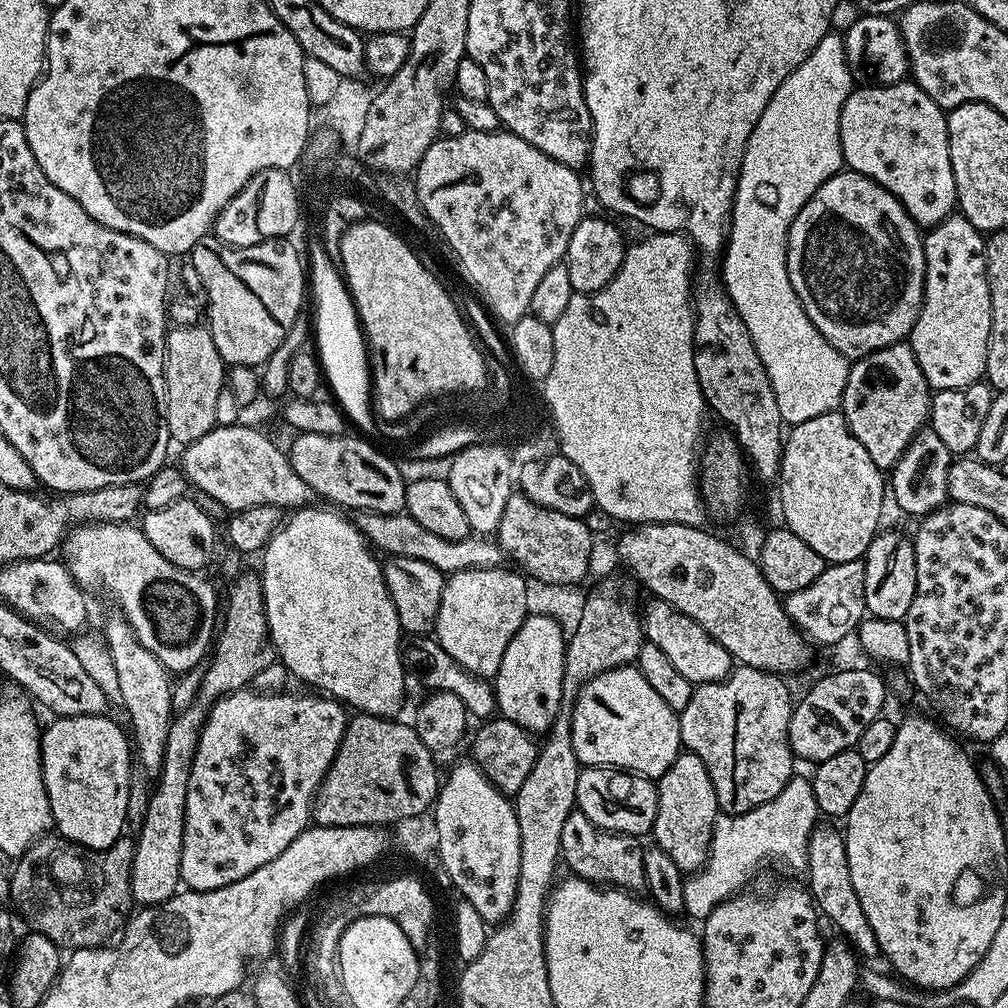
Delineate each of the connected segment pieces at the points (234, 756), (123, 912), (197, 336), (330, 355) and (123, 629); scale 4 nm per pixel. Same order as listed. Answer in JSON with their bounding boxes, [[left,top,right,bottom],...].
[[180,691,350,892],[11,834,134,950],[164,326,226,445],[310,250,374,428],[102,614,174,778]]

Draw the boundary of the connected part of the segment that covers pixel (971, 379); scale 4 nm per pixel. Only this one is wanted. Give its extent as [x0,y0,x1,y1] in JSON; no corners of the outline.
[910,214,990,390]

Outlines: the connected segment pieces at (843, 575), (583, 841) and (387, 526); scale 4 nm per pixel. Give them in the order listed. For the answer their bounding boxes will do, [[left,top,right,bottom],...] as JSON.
[[784,559,865,644],[560,810,644,890],[354,512,506,574]]

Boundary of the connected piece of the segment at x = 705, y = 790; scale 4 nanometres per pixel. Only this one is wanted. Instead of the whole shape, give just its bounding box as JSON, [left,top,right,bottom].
[650,750,718,873]

